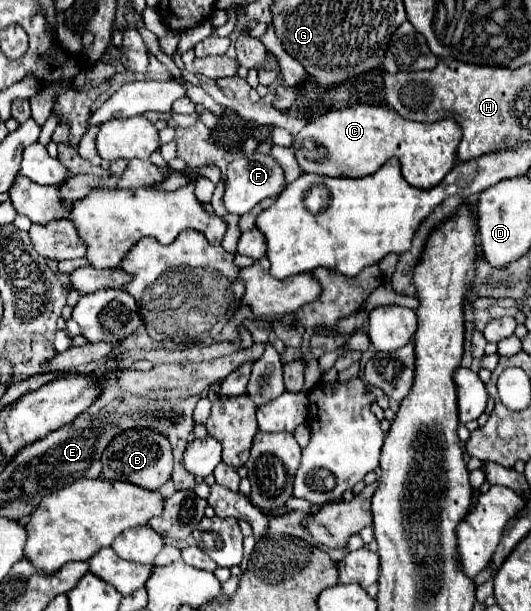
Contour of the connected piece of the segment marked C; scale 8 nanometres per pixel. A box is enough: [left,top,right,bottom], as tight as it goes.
[293,104,461,188]

